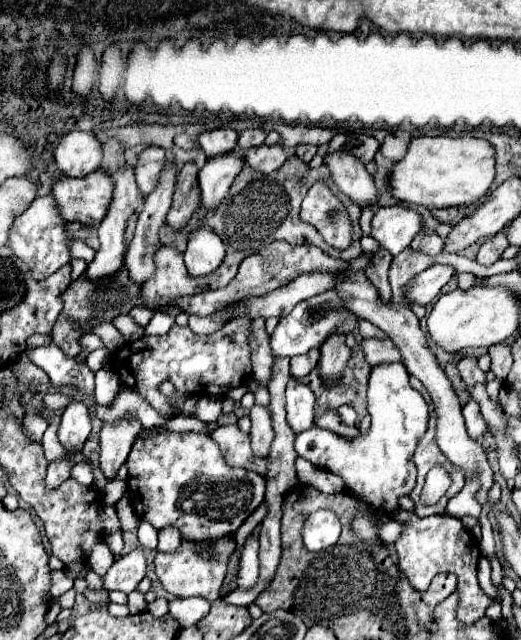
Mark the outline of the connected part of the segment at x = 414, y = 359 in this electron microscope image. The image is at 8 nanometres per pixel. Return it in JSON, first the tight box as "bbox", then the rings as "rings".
{"bbox":[334,274,494,506],"rings":[[[358,274],[358,278],[346,278],[346,282],[338,282],[338,286],[334,286],[334,290],[338,290],[338,296],[342,298],[342,302],[346,302],[346,308],[356,316],[356,318],[364,318],[370,320],[374,326],[378,326],[380,330],[384,330],[390,340],[398,346],[400,354],[402,354],[402,364],[406,366],[406,370],[416,376],[424,388],[428,390],[432,402],[434,402],[434,410],[438,414],[438,426],[436,426],[436,442],[438,448],[444,452],[444,456],[460,470],[464,470],[464,478],[476,478],[480,482],[480,490],[476,492],[476,500],[480,506],[486,506],[490,502],[488,492],[494,484],[492,480],[492,466],[488,462],[486,450],[480,446],[478,440],[472,440],[468,436],[466,424],[464,424],[464,416],[462,416],[462,406],[460,400],[444,372],[444,368],[440,366],[438,358],[432,354],[432,350],[428,348],[428,338],[420,328],[420,322],[416,318],[416,314],[410,310],[410,306],[398,306],[396,302],[382,302],[378,296],[378,290],[374,288],[374,284],[368,282],[368,278],[364,274]]]}

